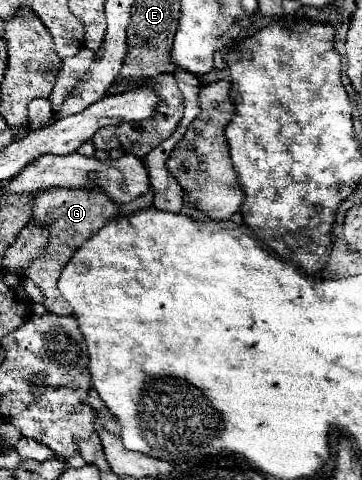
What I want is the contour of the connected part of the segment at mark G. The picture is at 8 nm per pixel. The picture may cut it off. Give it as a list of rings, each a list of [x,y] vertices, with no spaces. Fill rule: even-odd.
[[[55,188],[55,190],[45,190],[35,194],[35,198],[31,200],[33,210],[31,210],[31,224],[43,224],[49,232],[49,242],[47,248],[43,250],[43,254],[39,258],[35,258],[35,262],[31,262],[29,270],[25,272],[27,278],[31,278],[41,292],[45,294],[43,306],[57,316],[71,316],[73,310],[69,306],[67,300],[61,300],[59,288],[57,288],[57,280],[59,274],[63,270],[63,266],[69,262],[69,258],[73,256],[73,252],[85,242],[89,240],[93,234],[97,234],[107,222],[115,220],[121,216],[119,206],[99,188],[91,188],[91,190],[63,190],[63,188]]]

